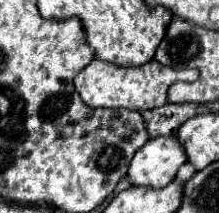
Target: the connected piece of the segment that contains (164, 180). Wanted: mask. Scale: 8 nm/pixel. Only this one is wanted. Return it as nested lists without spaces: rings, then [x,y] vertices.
[[[162,135],[148,139],[142,149],[136,151],[128,179],[134,187],[160,189],[168,185],[176,171],[186,163],[186,153],[176,135]]]

